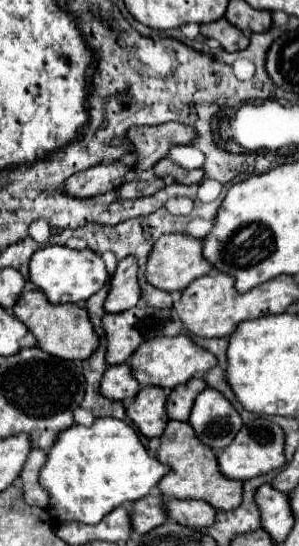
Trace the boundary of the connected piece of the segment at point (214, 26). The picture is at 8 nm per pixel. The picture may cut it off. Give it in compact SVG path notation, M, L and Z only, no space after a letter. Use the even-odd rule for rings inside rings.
M225 17L219 19L217 23L205 23L205 25L201 25L201 33L205 37L217 39L221 43L221 47L225 51L229 51L229 53L241 51L241 49L245 49L249 45L249 37L241 29L233 27Z

